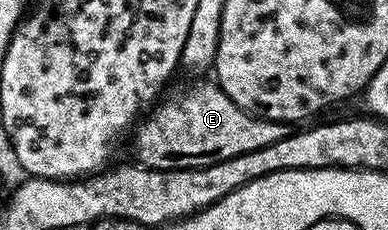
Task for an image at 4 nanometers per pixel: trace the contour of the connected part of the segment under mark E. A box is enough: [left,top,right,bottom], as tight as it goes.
[135,81,288,171]

